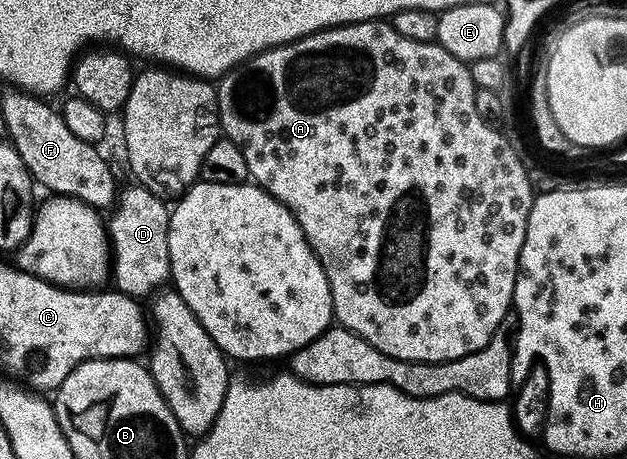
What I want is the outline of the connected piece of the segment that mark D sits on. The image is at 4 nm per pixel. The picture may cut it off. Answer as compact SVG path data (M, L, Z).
M131 183L131 186L120 190L112 214L114 215L109 219L108 234L112 242L112 272L116 290L138 299L148 298L160 290L170 278L168 251L170 208L161 197L148 188Z

